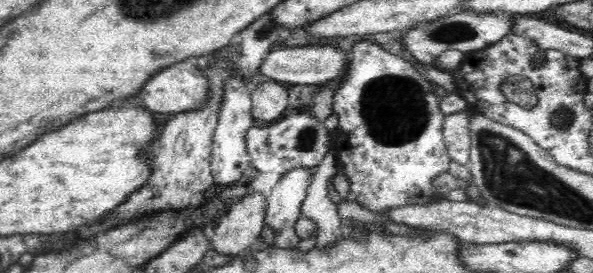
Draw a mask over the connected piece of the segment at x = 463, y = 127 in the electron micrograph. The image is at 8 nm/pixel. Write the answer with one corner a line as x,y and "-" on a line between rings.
470,110
446,114
443,119
444,146
447,147
451,161
469,166
469,135

